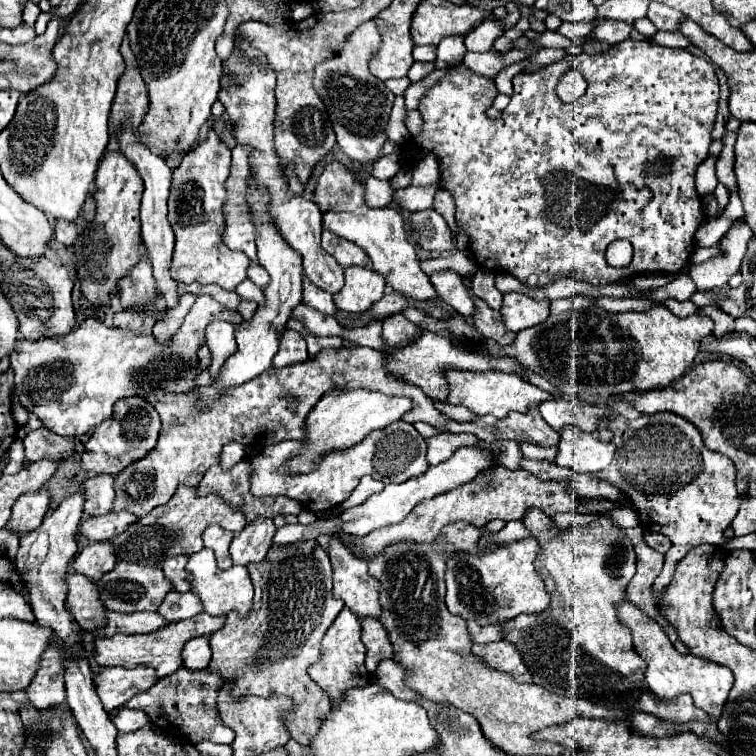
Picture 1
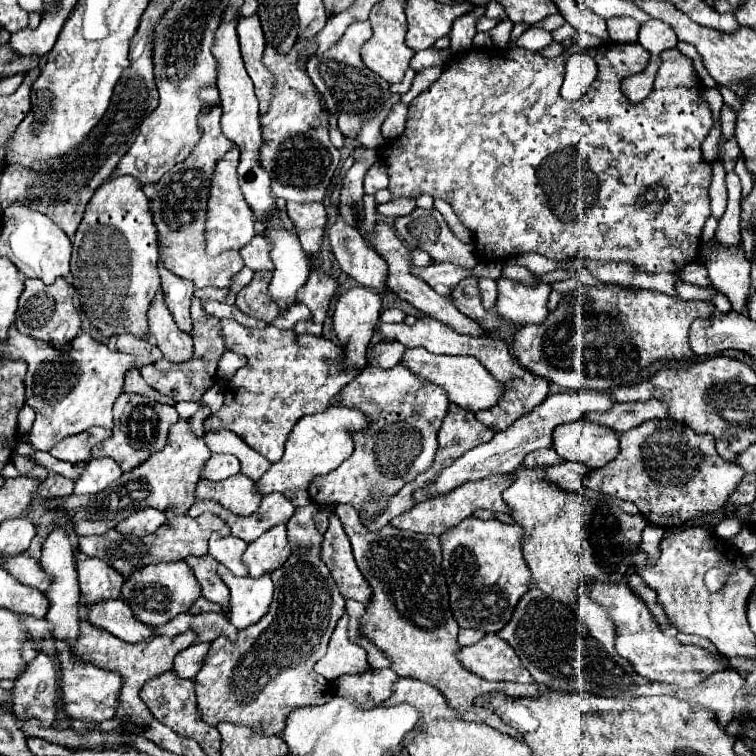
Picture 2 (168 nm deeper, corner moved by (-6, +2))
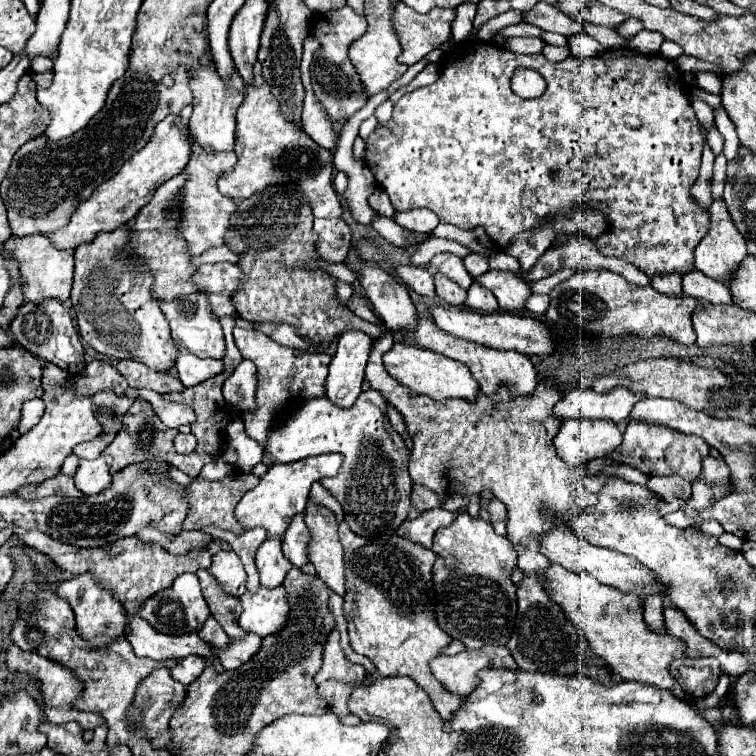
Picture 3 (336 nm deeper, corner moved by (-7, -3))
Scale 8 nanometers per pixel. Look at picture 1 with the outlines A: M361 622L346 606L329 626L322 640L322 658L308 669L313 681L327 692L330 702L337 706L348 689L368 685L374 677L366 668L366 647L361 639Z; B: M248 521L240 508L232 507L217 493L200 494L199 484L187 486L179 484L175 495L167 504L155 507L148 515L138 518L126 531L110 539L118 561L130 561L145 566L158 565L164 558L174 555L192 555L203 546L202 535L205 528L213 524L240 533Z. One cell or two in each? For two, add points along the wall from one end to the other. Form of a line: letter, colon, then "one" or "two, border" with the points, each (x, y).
A: one
B: one

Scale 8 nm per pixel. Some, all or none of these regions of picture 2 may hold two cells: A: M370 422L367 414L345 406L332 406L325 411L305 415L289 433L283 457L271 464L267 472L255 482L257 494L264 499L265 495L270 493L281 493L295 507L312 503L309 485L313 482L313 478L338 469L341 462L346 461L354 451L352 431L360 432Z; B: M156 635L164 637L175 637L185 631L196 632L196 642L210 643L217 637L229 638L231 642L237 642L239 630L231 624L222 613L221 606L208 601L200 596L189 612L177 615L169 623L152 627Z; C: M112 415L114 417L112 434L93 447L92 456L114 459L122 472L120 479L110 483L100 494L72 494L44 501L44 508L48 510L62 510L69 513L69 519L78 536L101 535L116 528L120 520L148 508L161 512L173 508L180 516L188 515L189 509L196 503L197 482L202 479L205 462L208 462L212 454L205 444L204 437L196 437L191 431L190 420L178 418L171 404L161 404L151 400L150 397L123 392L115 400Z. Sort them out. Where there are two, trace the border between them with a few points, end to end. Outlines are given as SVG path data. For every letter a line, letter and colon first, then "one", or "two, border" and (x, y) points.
A: one
B: two, border (189, 612), (205, 612), (221, 612)
C: two, border (178, 418), (169, 428), (163, 447), (152, 452), (132, 469), (122, 472)

